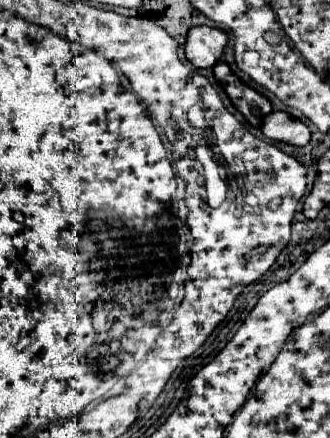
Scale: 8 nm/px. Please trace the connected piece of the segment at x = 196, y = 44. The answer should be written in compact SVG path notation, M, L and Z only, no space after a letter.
M195 26L187 34L185 56L197 68L211 68L223 54L227 34L211 26Z

